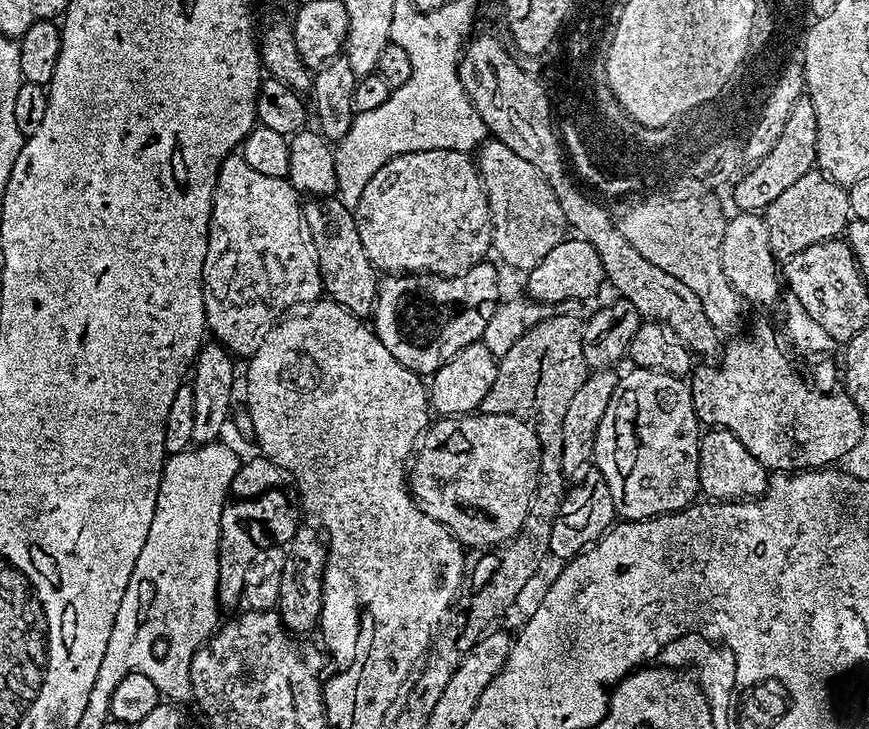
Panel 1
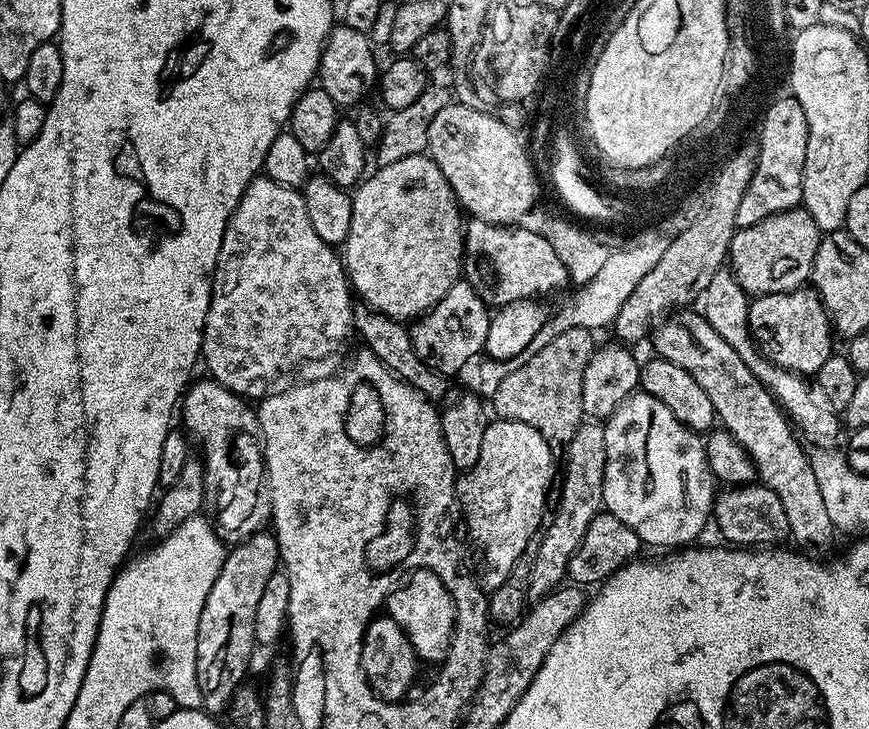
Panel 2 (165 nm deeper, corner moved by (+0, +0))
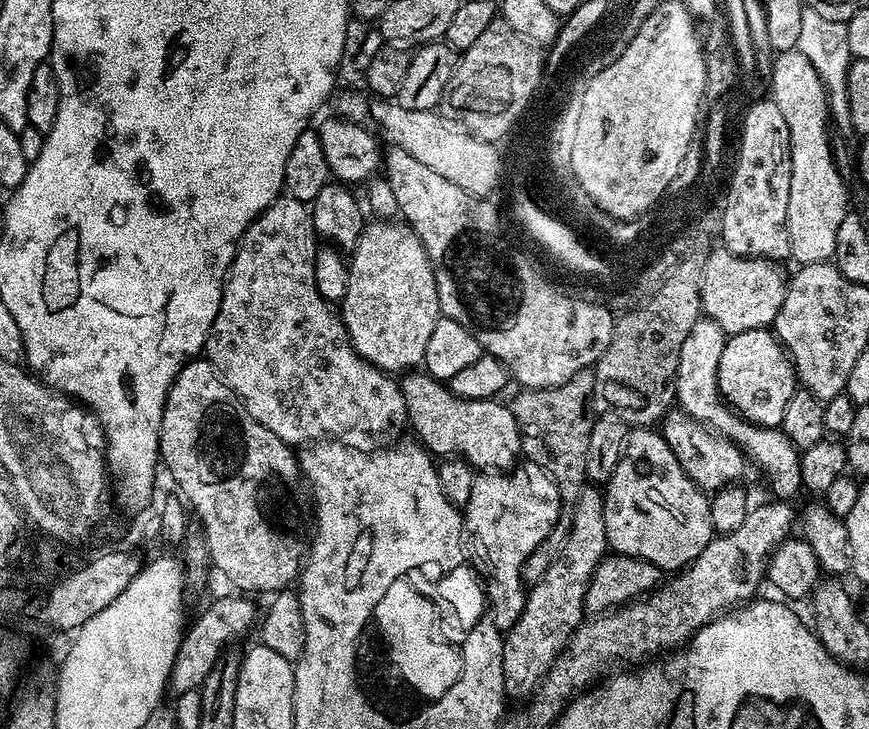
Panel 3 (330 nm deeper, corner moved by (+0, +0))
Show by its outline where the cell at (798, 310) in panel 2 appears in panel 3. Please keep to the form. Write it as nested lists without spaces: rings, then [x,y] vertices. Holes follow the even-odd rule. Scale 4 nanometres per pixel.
[[[768,328],[758,330],[742,330],[742,334],[734,334],[725,339],[722,346],[722,358],[718,358],[718,386],[724,404],[739,414],[747,423],[763,428],[779,429],[782,414],[786,414],[786,405],[795,394],[798,381],[796,368],[788,358],[787,352],[776,338],[775,331]]]

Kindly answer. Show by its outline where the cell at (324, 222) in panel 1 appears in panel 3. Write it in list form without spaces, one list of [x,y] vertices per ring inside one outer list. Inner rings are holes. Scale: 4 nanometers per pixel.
[[[409,370],[399,377],[402,398],[408,411],[407,423],[416,431],[415,439],[436,458],[459,458],[472,465],[476,470],[511,470],[517,467],[522,456],[520,431],[511,407],[500,404],[495,398],[471,400],[456,396],[449,385],[442,380],[435,380],[424,370]]]

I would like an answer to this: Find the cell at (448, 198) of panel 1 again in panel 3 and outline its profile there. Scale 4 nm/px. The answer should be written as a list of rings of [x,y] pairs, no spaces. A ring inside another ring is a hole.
[[[376,218],[365,223],[358,242],[350,250],[348,285],[342,302],[344,328],[348,331],[353,350],[383,372],[403,374],[423,365],[426,342],[430,342],[430,334],[434,334],[434,326],[438,326],[441,318],[434,270],[418,234],[395,219]]]

